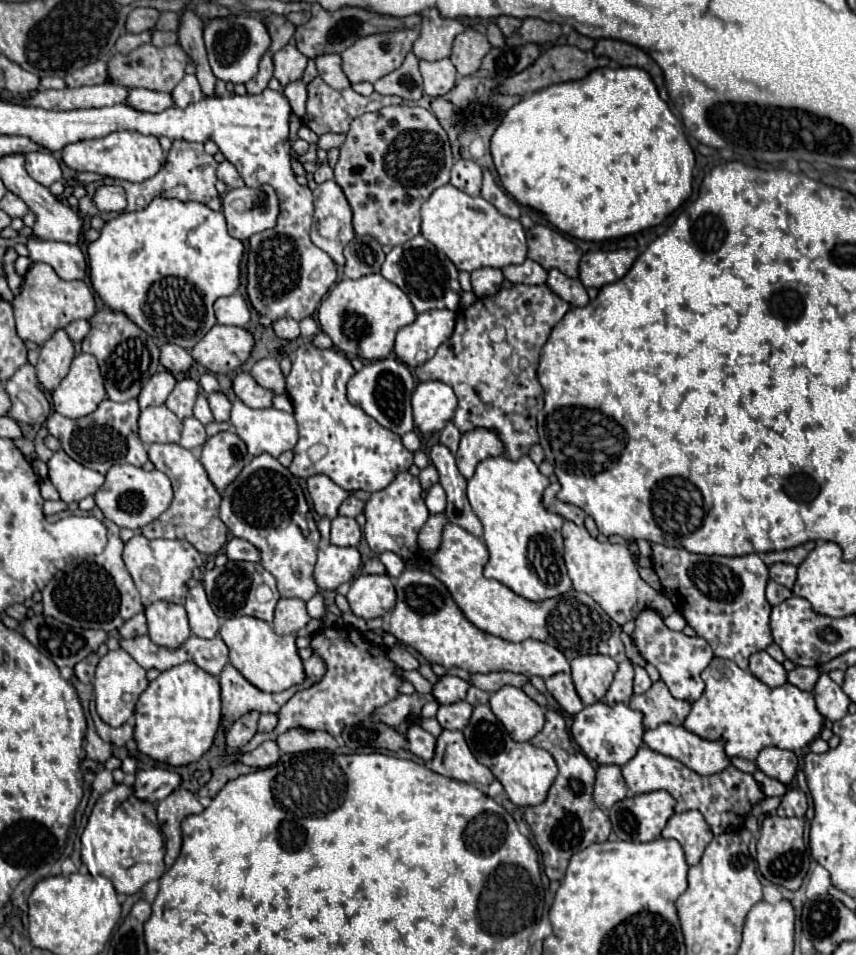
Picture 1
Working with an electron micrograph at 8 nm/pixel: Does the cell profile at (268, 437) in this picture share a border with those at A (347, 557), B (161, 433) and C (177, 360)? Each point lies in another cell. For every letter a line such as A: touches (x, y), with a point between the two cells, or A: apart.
A: apart
B: apart
C: apart

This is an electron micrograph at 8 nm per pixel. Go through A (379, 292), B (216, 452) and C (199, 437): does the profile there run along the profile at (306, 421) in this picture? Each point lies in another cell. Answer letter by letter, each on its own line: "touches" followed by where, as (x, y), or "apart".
A: touches (345, 353)
B: apart
C: apart

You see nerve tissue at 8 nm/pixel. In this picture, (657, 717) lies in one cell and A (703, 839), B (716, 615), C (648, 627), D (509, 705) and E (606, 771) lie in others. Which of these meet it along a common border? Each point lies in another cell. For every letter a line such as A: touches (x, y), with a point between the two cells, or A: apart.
A: apart
B: apart
C: touches (671, 693)
D: apart
E: apart

